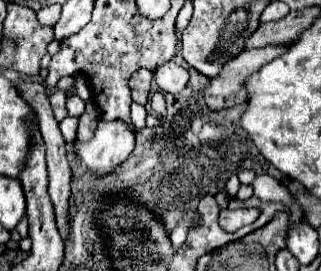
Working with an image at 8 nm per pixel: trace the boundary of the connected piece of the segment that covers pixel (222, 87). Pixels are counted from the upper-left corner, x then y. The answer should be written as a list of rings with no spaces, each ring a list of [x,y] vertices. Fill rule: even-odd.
[[[289,45],[283,47],[259,47],[259,49],[247,49],[239,57],[227,61],[223,71],[211,79],[207,91],[205,91],[205,101],[213,111],[233,107],[241,101],[247,99],[247,89],[245,89],[245,79],[249,79],[255,71],[259,71],[263,65],[273,61],[275,57],[287,53]]]

